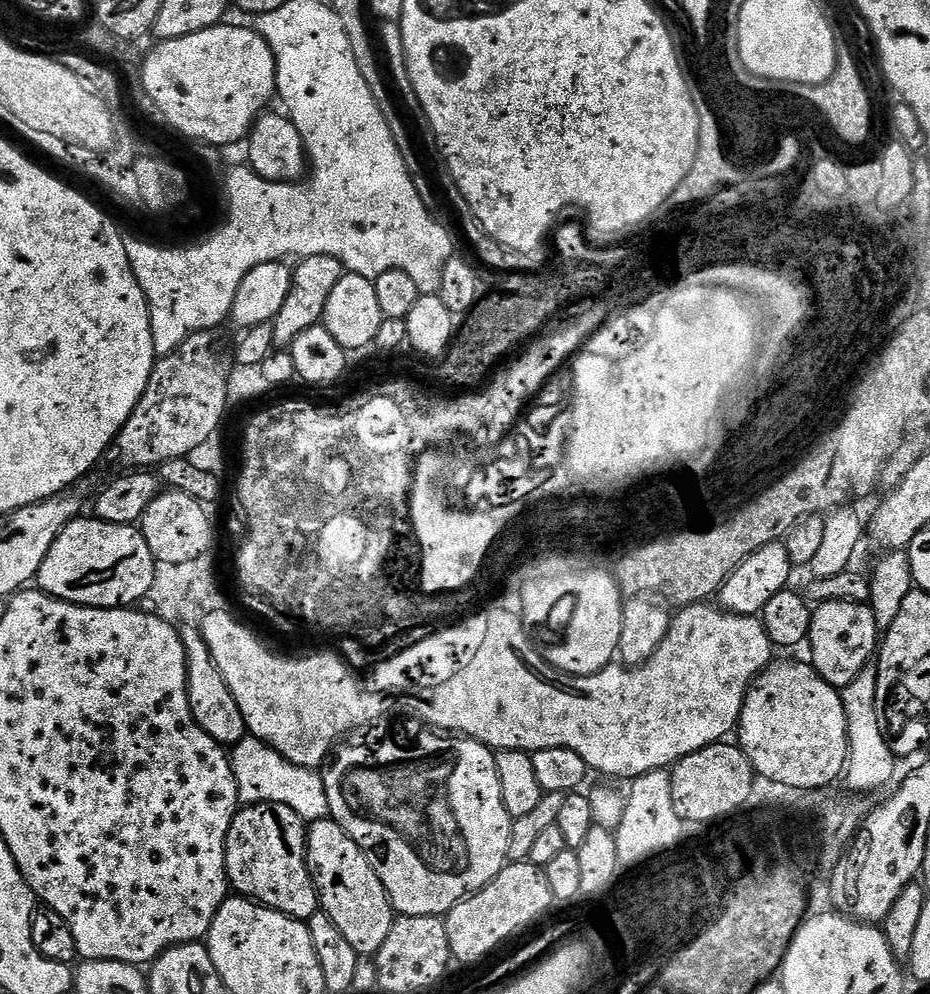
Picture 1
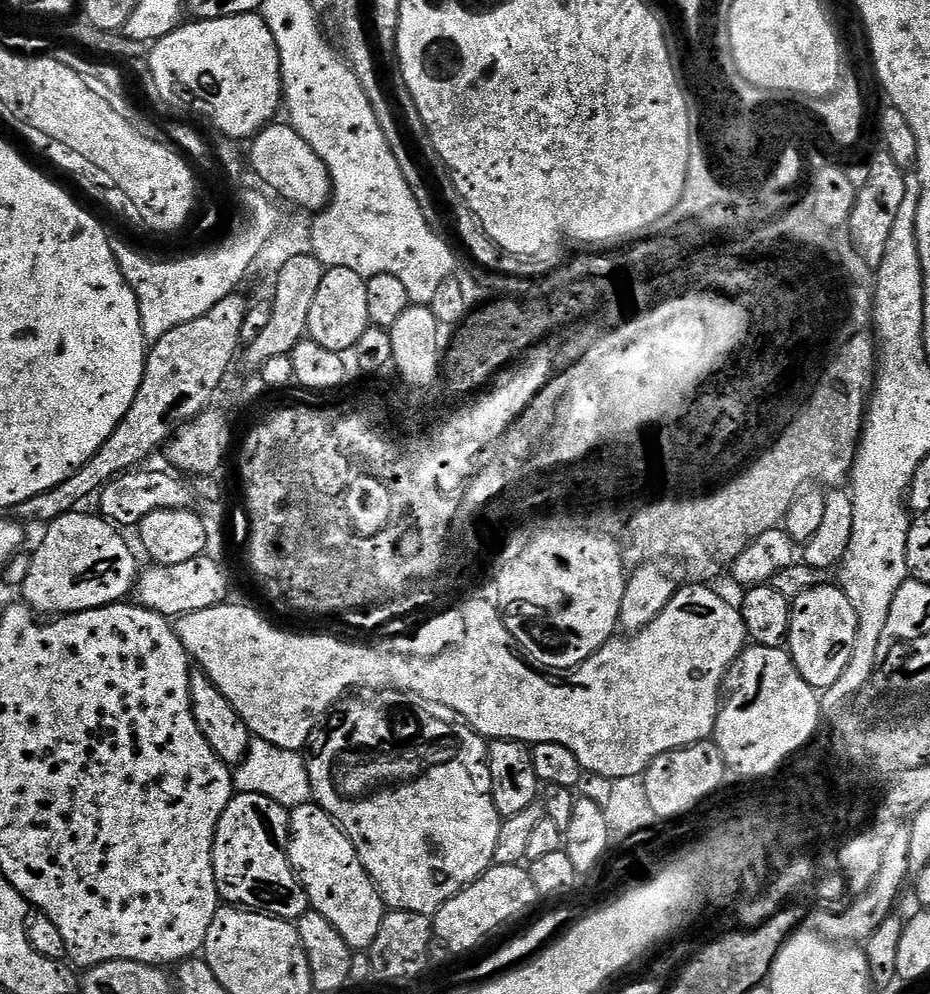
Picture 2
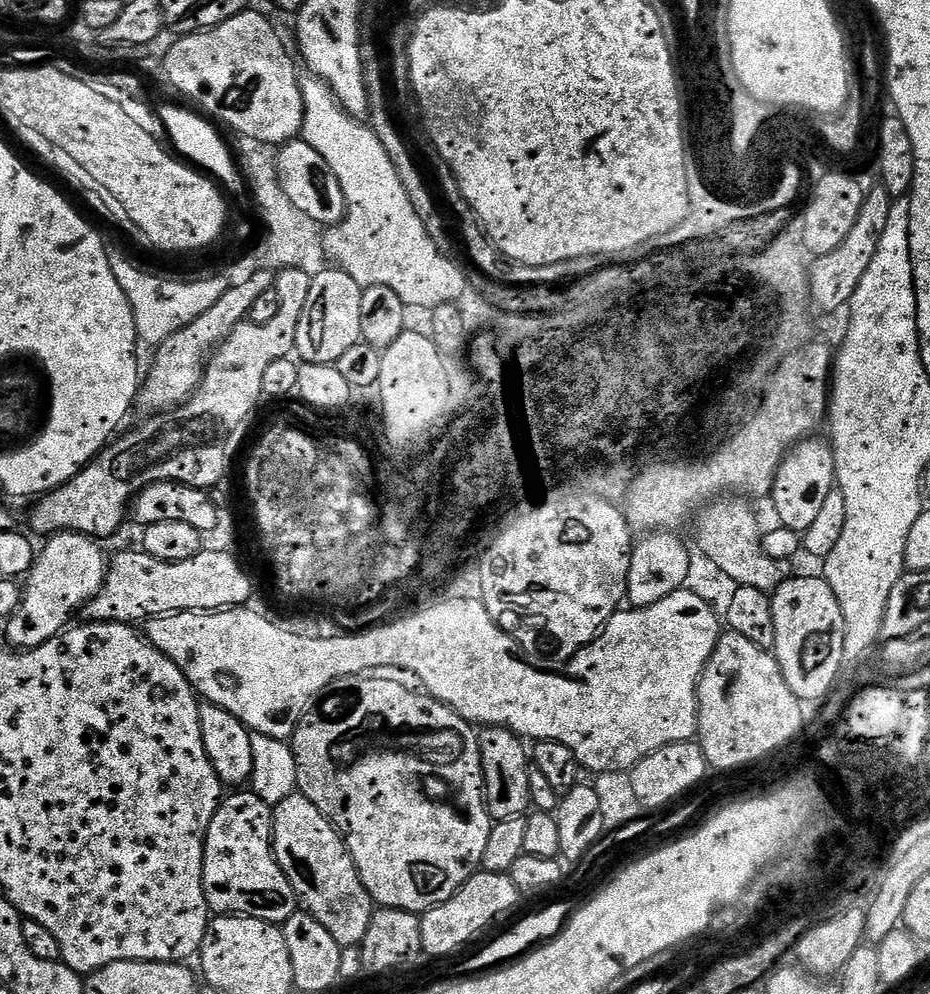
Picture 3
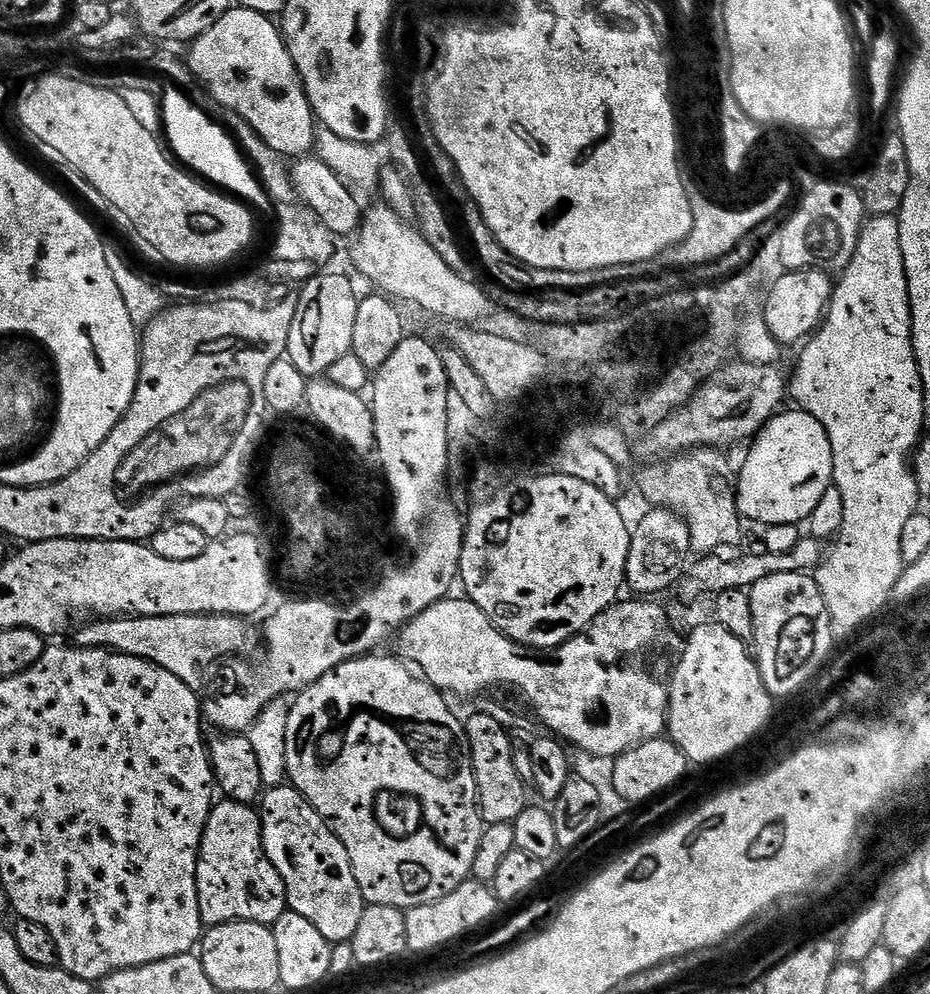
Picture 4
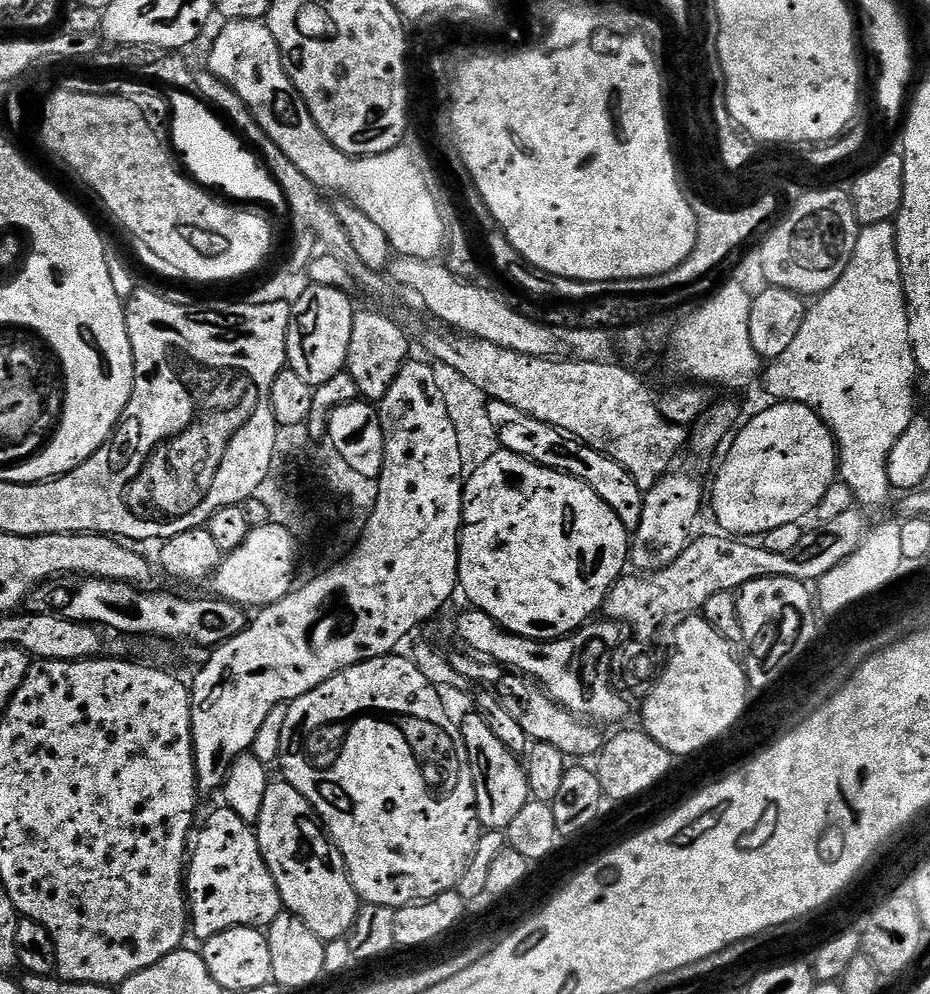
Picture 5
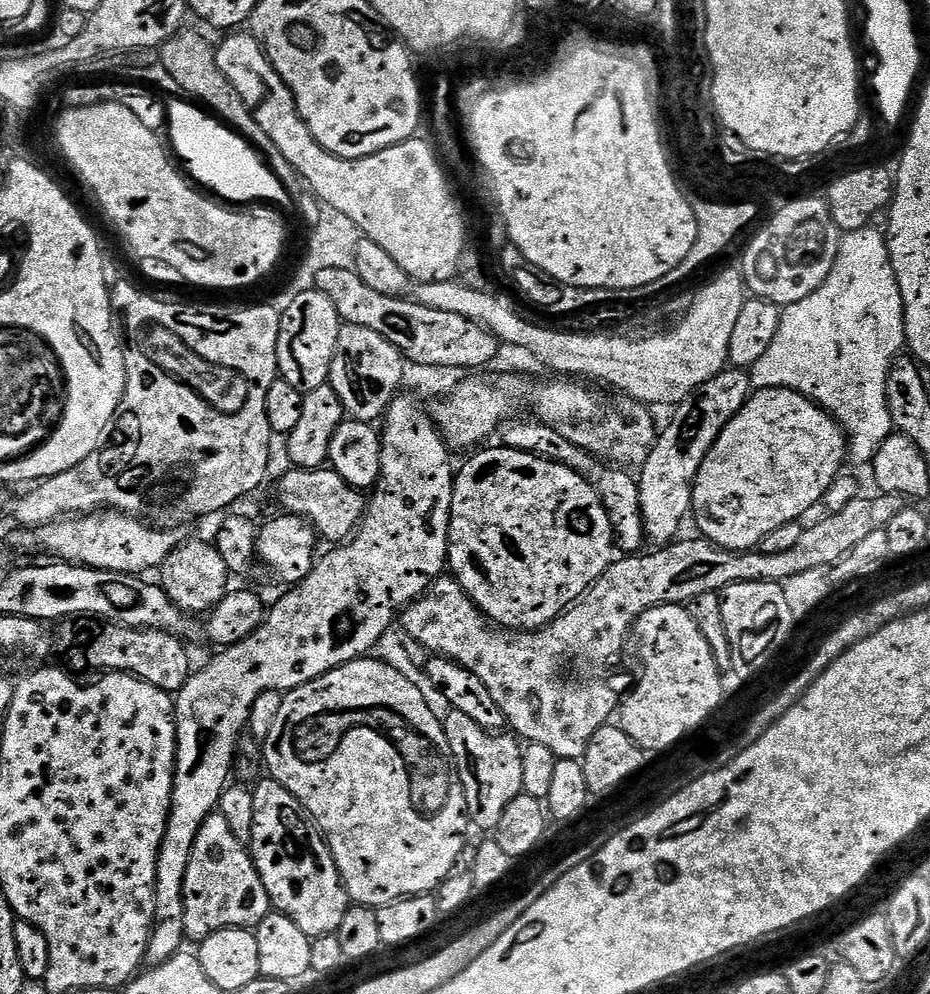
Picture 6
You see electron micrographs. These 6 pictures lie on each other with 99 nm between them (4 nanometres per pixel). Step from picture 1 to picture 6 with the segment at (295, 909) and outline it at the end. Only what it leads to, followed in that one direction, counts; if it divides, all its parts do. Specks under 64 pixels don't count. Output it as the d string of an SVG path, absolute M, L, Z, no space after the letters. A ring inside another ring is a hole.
M219 814L206 818L194 842L188 873L184 879L184 931L197 941L227 928L251 929L273 911L268 893L251 851L230 830L230 822Z

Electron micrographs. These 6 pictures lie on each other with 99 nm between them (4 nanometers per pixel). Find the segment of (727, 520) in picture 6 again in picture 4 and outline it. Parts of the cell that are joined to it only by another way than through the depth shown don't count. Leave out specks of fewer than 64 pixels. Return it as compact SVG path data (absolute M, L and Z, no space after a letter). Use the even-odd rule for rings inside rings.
M781 411L774 416L751 441L752 449L744 460L744 465L738 468L738 479L736 482L736 505L741 517L745 521L761 520L761 525L770 524L799 524L803 525L814 514L815 507L822 501L828 488L832 483L832 447L830 438L818 422L806 411L796 412Z

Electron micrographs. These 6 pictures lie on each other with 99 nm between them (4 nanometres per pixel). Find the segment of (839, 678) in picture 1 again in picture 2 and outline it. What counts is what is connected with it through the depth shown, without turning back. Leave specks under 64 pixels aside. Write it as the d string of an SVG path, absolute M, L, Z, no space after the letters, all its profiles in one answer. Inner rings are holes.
M835 583L806 590L806 594L798 594L798 598L792 601L786 651L812 688L823 690L834 686L834 682L842 678L842 670L846 670L850 654L854 654L854 638L858 638L858 614L854 606L850 606L850 598L846 598Z

